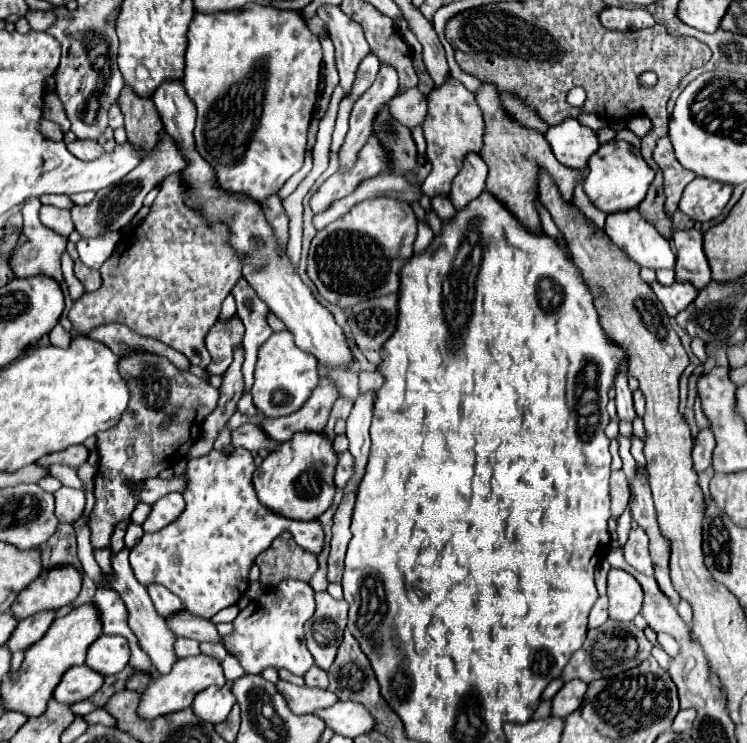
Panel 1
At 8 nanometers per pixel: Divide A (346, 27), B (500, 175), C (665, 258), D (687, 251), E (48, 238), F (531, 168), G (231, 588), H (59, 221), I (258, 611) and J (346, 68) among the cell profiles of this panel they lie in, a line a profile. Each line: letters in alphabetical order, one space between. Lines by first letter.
A J
B F
C
D
E
G
H
I

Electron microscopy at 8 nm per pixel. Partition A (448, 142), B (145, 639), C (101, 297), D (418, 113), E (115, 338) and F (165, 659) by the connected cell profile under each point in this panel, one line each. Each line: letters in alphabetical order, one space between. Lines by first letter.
A
B F
C
D
E

